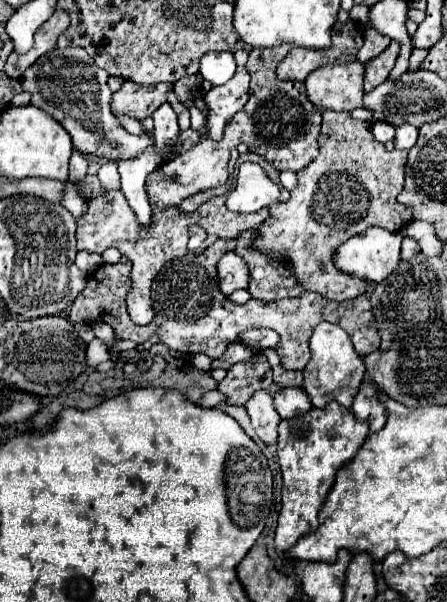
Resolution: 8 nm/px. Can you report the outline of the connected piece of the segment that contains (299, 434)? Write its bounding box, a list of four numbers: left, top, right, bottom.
[275,402,369,552]

